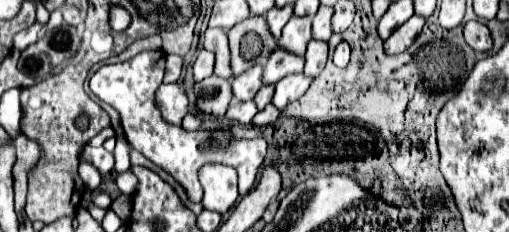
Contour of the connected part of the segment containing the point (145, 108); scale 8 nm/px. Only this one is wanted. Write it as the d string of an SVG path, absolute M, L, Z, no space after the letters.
M145 51L133 59L117 65L103 65L91 77L91 91L97 99L109 103L121 115L127 141L157 167L167 171L183 189L193 203L201 201L201 185L197 171L205 163L225 163L235 167L238 173L238 191L245 197L257 177L257 171L265 159L267 143L263 137L255 139L237 139L227 131L185 131L183 127L169 125L161 119L159 109L155 107L155 89L163 83L165 73L165 53L163 51Z

